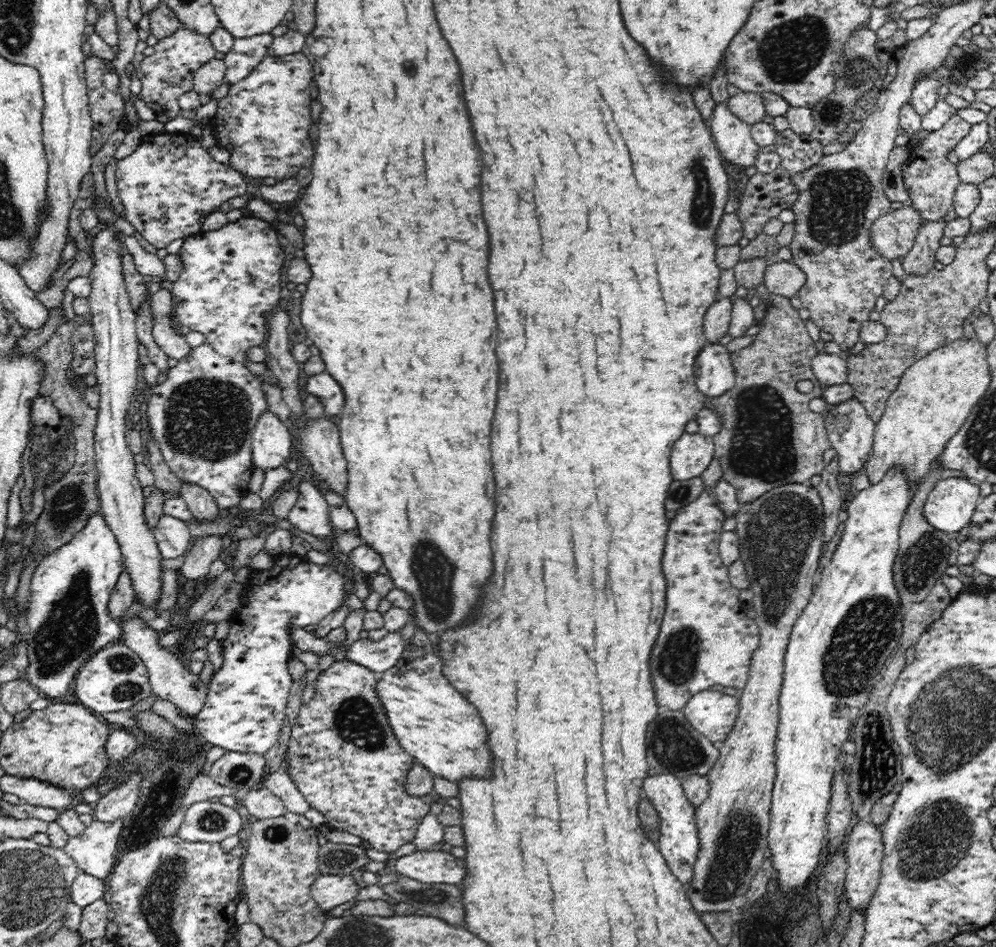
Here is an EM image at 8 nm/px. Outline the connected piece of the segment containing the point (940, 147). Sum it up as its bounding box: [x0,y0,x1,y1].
[906,115,972,221]

